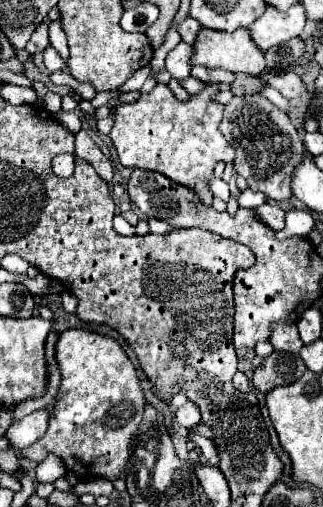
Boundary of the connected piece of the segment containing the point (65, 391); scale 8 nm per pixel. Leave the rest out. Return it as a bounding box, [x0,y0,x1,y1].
[21,328,147,480]

